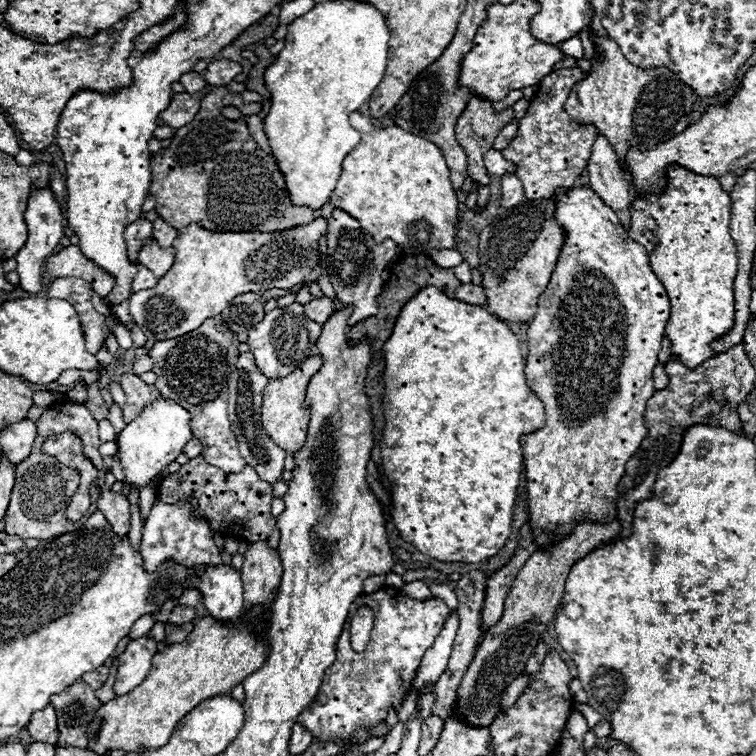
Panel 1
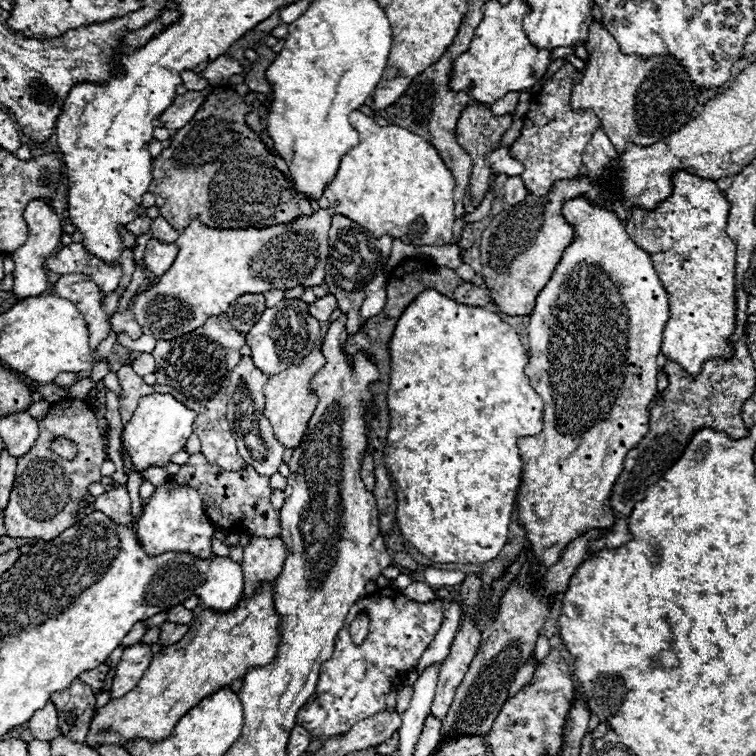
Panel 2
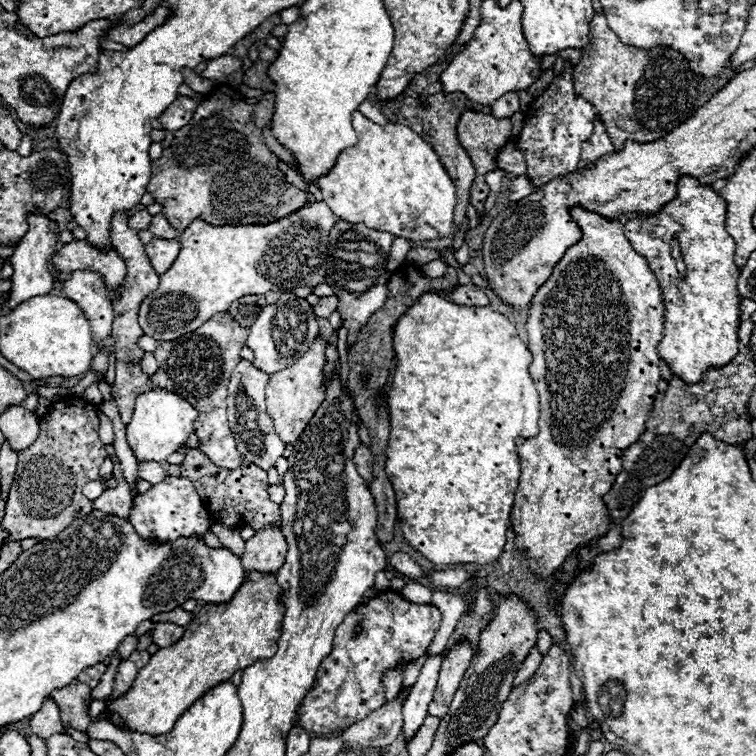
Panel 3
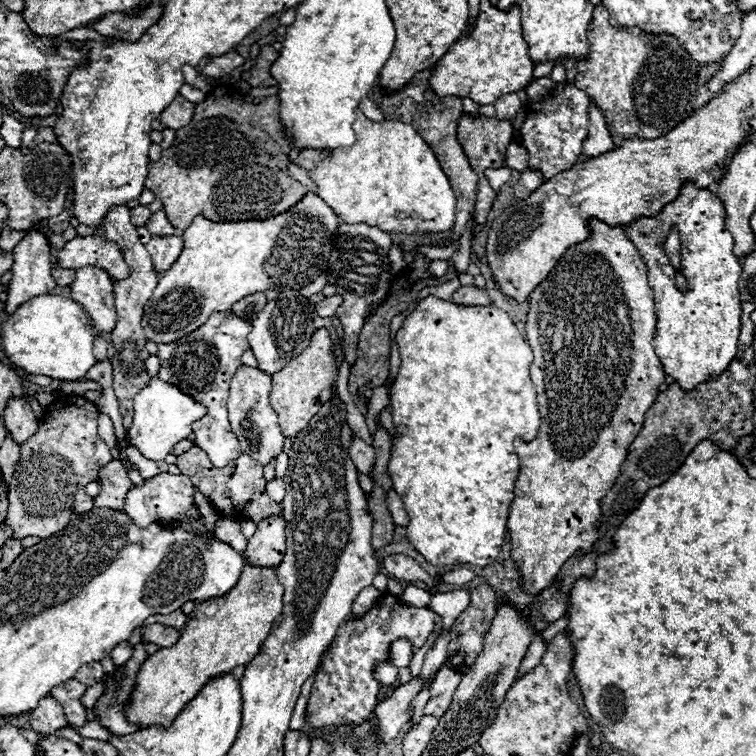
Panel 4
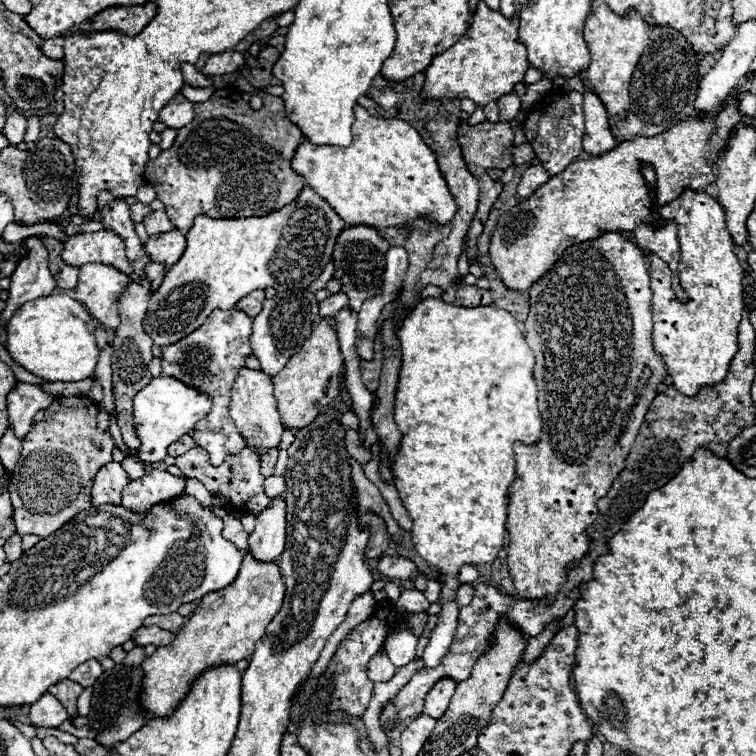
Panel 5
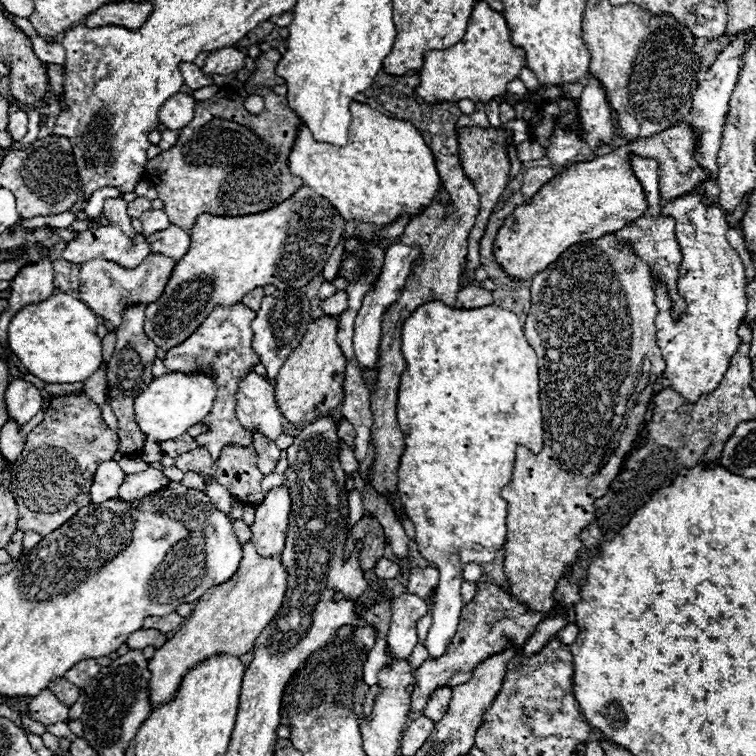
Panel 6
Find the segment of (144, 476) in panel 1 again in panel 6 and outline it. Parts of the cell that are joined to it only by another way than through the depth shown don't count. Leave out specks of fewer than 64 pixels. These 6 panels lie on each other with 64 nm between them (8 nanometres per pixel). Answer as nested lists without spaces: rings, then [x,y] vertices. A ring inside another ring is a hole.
[[[202,370],[190,372],[190,374],[168,372],[164,376],[154,378],[152,384],[148,384],[148,388],[144,392],[140,392],[140,396],[134,400],[136,422],[138,422],[140,430],[148,436],[148,440],[144,444],[144,452],[140,452],[140,458],[146,464],[160,462],[164,454],[156,442],[178,438],[184,432],[188,432],[190,426],[202,422],[206,418],[206,414],[210,412],[214,398],[216,398],[216,380],[208,372],[202,372]]]

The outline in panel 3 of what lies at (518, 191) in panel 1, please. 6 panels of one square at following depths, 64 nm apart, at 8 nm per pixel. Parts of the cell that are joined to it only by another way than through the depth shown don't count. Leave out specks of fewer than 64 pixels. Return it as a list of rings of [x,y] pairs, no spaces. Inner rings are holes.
[[[522,174],[522,176],[518,176],[518,178],[510,184],[510,200],[512,200],[512,202],[518,202],[518,200],[526,198],[528,194],[532,194],[534,190],[536,190],[534,184],[528,180],[526,174]]]

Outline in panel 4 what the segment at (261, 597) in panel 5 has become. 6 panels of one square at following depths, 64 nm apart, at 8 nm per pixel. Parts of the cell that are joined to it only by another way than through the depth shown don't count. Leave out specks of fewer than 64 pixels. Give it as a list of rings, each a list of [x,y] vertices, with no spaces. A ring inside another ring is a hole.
[[[244,564],[240,580],[236,586],[218,598],[208,598],[198,604],[192,618],[184,624],[182,634],[178,642],[170,648],[160,648],[156,654],[148,656],[146,662],[140,668],[140,676],[136,678],[136,692],[132,694],[132,700],[126,708],[126,714],[132,722],[146,726],[170,726],[172,720],[178,716],[178,712],[196,696],[196,692],[208,682],[208,678],[232,672],[240,664],[248,664],[262,644],[262,640],[270,634],[272,622],[282,612],[282,594],[284,586],[278,582],[276,568],[258,568],[252,564]]]

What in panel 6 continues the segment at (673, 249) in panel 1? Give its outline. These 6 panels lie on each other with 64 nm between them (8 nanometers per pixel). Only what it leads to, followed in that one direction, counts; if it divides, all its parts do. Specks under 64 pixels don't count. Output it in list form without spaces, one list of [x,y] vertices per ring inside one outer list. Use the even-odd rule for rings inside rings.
[[[686,194],[668,202],[662,212],[664,216],[672,216],[676,220],[676,234],[684,252],[678,294],[686,300],[688,308],[682,318],[674,322],[670,318],[672,302],[666,288],[656,284],[656,342],[666,360],[664,378],[670,380],[670,388],[676,390],[686,402],[696,402],[700,396],[718,388],[730,366],[730,358],[738,350],[738,328],[748,312],[744,266],[726,240],[728,222],[724,210],[704,206],[698,194]]]

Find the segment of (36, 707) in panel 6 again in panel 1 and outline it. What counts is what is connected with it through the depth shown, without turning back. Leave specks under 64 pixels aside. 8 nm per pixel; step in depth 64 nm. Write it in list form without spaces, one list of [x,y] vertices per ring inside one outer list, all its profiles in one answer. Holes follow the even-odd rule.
[[[48,704],[48,708],[36,712],[28,724],[28,732],[36,742],[56,744],[58,742],[58,728],[56,728],[56,710]]]

